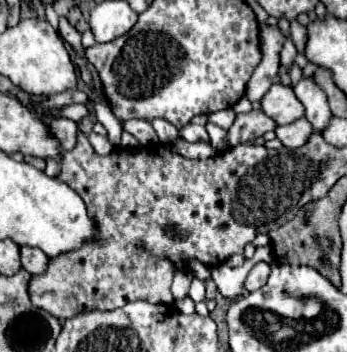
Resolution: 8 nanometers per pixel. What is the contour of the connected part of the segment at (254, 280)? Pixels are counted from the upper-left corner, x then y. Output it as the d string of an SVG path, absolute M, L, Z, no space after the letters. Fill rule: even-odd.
M262 261L262 263L256 263L256 265L250 269L244 287L246 287L248 291L256 291L256 289L260 289L260 287L266 283L268 275L270 275L270 265L264 263L264 261Z

